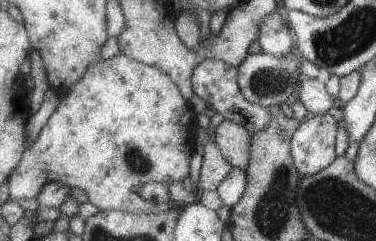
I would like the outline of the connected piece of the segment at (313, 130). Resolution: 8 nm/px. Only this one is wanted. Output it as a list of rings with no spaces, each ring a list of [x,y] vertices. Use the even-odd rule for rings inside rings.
[[[309,115],[291,140],[293,156],[300,176],[312,176],[337,159],[338,119],[334,115]]]

